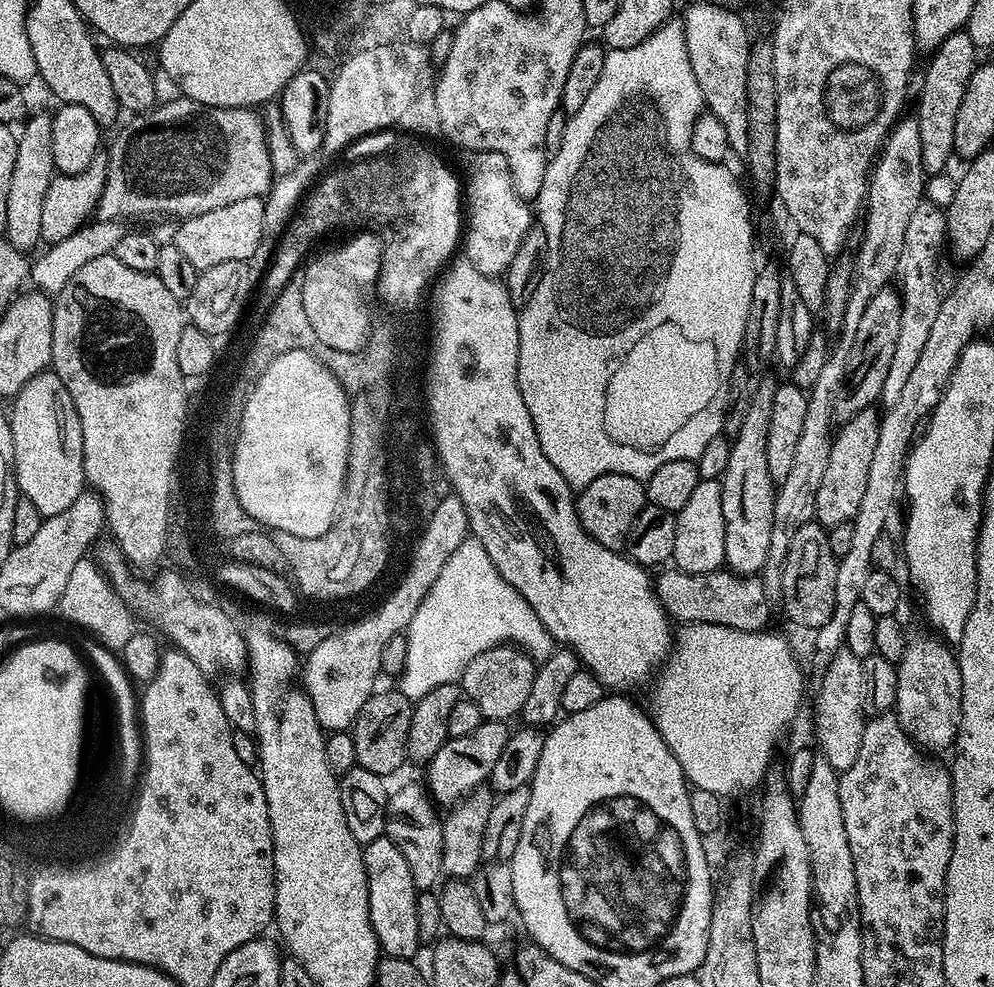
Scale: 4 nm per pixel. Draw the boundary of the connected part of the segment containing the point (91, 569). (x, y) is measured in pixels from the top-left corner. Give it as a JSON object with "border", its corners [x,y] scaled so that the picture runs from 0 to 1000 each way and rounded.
{"border":[[[93,565],[82,566],[78,573],[74,573],[74,579],[70,581],[70,586],[66,590],[66,598],[62,598],[58,620],[61,620],[70,631],[86,636],[90,645],[96,646],[112,659],[125,658],[127,650],[131,650],[131,646],[139,639],[133,617],[122,601],[114,598],[104,575]]]}

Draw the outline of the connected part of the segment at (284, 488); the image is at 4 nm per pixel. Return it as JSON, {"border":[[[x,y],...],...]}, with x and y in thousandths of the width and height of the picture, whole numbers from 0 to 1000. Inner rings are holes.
{"border":[[[302,354],[284,359],[281,365],[276,366],[276,375],[270,377],[266,390],[258,397],[251,396],[248,398],[252,414],[245,426],[244,441],[247,444],[247,449],[237,466],[237,473],[234,475],[235,492],[243,517],[267,536],[294,539],[300,545],[320,545],[324,541],[328,541],[328,537],[332,537],[332,533],[337,529],[338,520],[342,518],[342,512],[346,506],[346,486],[350,483],[350,457],[356,437],[353,430],[353,411],[350,397],[347,396],[346,390],[342,388],[339,378],[334,373],[333,375],[330,374],[316,358],[317,356],[311,356],[311,354]]]}

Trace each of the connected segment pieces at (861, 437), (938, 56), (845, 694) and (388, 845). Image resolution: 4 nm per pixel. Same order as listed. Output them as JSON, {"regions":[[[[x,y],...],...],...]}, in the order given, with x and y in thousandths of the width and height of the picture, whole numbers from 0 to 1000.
{"regions":[[[[880,412],[868,413],[863,419],[854,422],[849,428],[850,431],[847,434],[845,432],[844,436],[840,439],[834,458],[831,478],[829,478],[826,492],[821,503],[820,526],[822,527],[822,530],[825,530],[830,535],[839,532],[852,531],[857,528],[862,521],[865,508],[867,508],[871,495],[876,465],[878,465],[878,459],[883,449],[885,425],[886,420]]],[[[966,29],[952,39],[940,52],[930,77],[922,119],[928,137],[928,158],[933,177],[947,177],[956,160],[959,161],[960,129],[965,106],[971,94],[971,85],[978,78],[984,64],[984,50],[972,30]]],[[[847,656],[827,677],[829,686],[825,689],[825,698],[821,701],[821,754],[824,765],[839,776],[843,783],[855,780],[863,769],[863,760],[867,757],[867,744],[871,726],[867,719],[867,669],[855,663]]],[[[388,846],[376,853],[365,856],[366,876],[368,877],[368,898],[372,906],[372,936],[382,955],[385,968],[396,971],[415,972],[419,964],[425,960],[421,950],[420,902],[412,880],[403,861]]]]}

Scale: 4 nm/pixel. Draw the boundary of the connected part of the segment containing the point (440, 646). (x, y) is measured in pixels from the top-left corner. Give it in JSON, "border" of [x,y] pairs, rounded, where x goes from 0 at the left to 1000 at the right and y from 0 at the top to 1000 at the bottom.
{"border":[[[472,545],[453,561],[441,590],[425,606],[425,614],[410,631],[407,675],[400,686],[400,700],[412,710],[424,709],[433,699],[446,693],[458,693],[466,686],[467,676],[481,663],[502,652],[518,650],[530,659],[535,668],[550,668],[557,649],[537,618],[501,582],[493,561],[478,545]]]}

